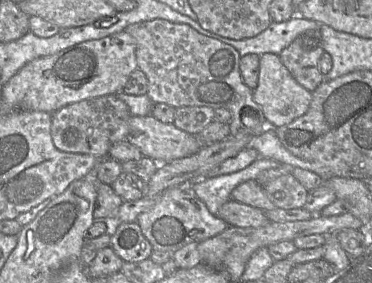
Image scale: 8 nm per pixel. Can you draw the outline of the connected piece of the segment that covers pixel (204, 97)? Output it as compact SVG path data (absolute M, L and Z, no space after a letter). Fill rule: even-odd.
M165 19L134 23L124 31L135 43L138 68L148 79L147 95L154 103L166 103L175 108L225 108L231 113L232 136L256 137L268 127L261 107L253 99L253 90L243 82L239 68L241 56L233 46L205 36L187 24Z

